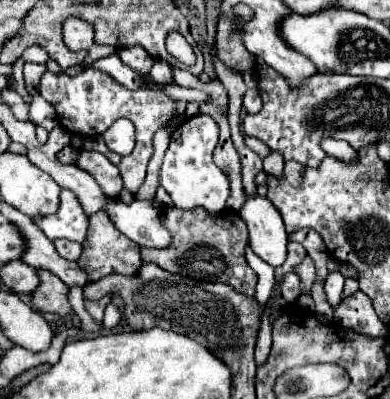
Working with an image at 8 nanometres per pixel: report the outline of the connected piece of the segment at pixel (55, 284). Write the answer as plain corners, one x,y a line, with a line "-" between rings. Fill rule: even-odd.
38,268
36,270
40,284
32,292
32,308
38,312
54,312
60,316
72,316
74,310
68,302
68,286
54,276
50,270

